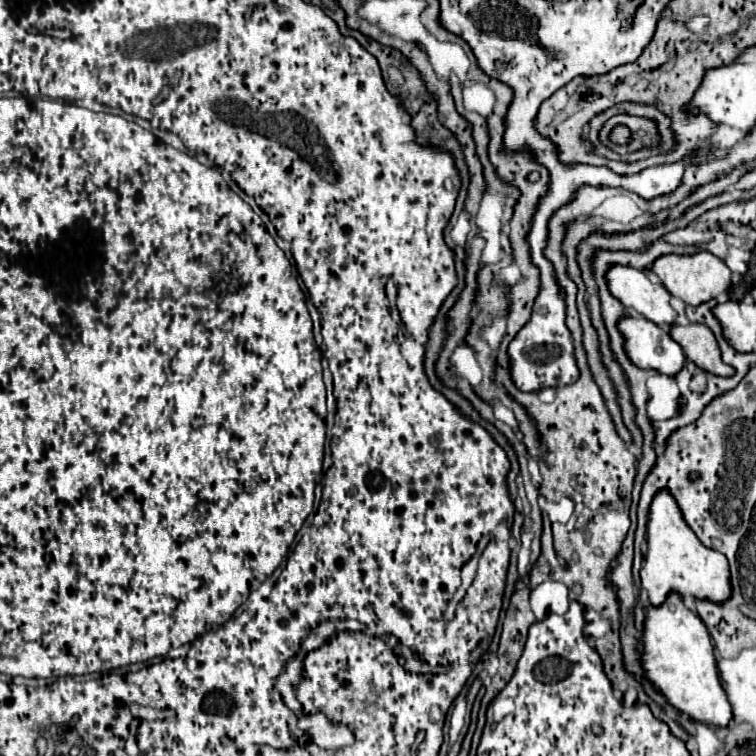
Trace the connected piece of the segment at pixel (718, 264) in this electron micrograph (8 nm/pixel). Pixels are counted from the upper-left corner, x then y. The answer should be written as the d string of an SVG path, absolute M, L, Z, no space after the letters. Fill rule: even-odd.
M699 251L693 255L675 255L675 253L661 255L651 263L649 269L661 279L661 283L665 285L665 289L671 295L683 299L687 305L699 305L721 293L727 293L727 289L731 285L729 267L709 251Z

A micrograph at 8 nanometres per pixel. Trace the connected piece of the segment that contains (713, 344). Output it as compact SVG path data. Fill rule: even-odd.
M701 323L671 325L669 335L673 337L673 341L677 341L683 347L687 359L693 361L699 369L713 375L723 375L723 377L729 377L735 373L733 367L721 361L719 345L707 325L701 325Z

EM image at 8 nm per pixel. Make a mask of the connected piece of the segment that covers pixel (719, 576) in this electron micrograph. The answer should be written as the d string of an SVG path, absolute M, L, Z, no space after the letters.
M659 489L655 493L647 517L647 553L641 567L641 583L649 593L649 603L661 605L669 591L723 603L731 595L727 559L723 553L701 545L693 529L685 523L683 513L669 489Z

